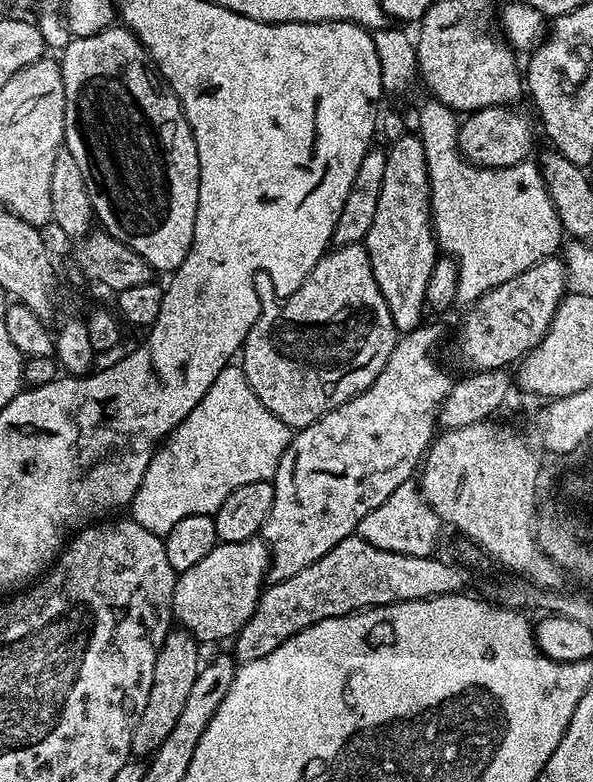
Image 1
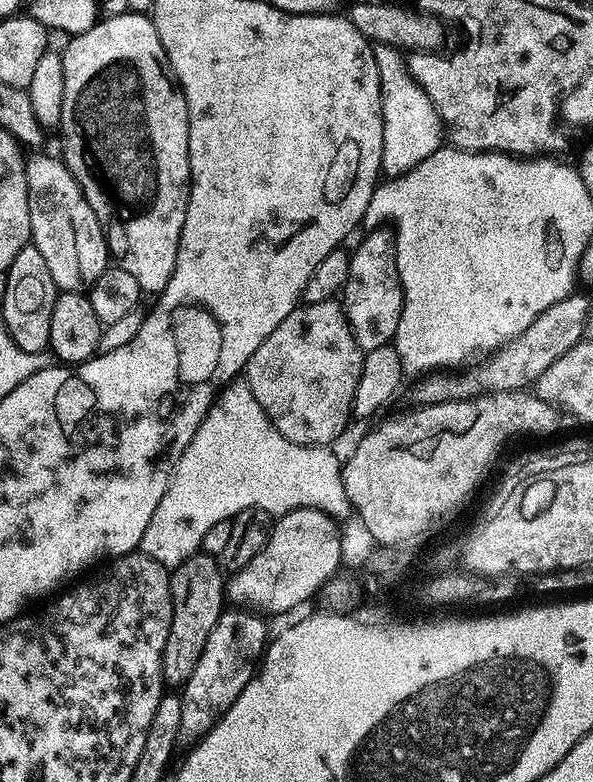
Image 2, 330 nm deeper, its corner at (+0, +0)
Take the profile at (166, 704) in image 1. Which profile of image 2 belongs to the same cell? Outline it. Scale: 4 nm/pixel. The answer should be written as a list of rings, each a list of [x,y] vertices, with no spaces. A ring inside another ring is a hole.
[[[197,554],[171,569],[168,585],[172,591],[172,621],[166,650],[162,654],[162,674],[165,685],[183,686],[190,674],[194,674],[194,666],[198,666],[202,650],[206,650],[210,630],[214,630],[221,612],[225,611],[226,576],[217,557]]]

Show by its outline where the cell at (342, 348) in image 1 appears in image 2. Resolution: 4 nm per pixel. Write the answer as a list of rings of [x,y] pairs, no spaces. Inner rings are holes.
[[[336,300],[301,303],[254,350],[248,360],[246,379],[258,406],[290,442],[328,446],[353,419],[355,391],[363,370],[365,353],[360,351],[352,328]]]

